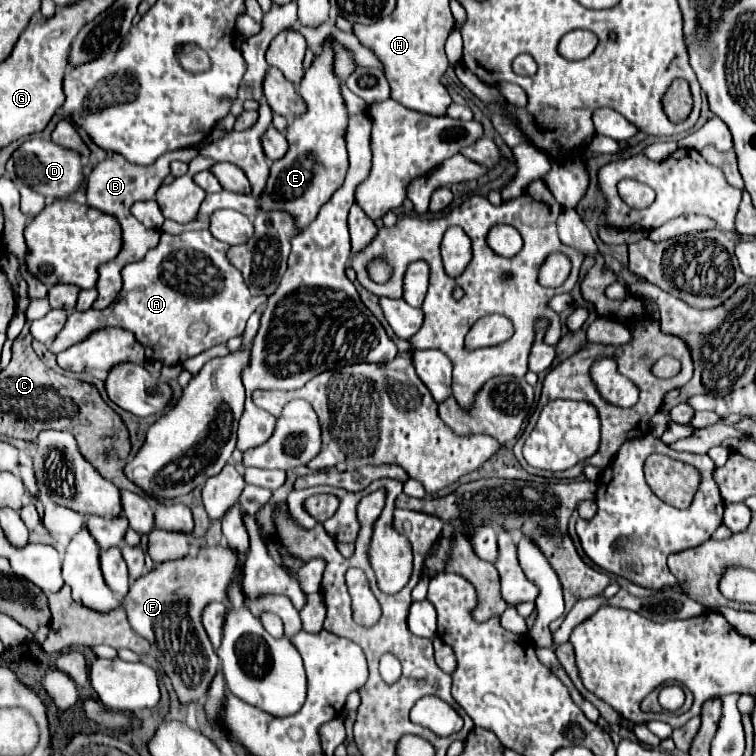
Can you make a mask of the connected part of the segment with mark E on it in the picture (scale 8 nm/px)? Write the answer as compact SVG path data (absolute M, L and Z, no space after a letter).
M327 36L321 52L315 56L313 64L305 72L301 80L299 94L307 104L307 114L295 118L287 126L287 140L289 140L289 150L287 154L273 162L271 166L271 176L267 180L267 188L263 196L259 198L261 210L283 210L287 208L289 214L295 216L297 228L309 226L315 218L317 212L337 188L341 188L347 172L347 150L345 150L345 124L347 124L347 108L345 100L341 94L341 80L333 72L333 62L335 62L335 50L331 46L333 36Z

